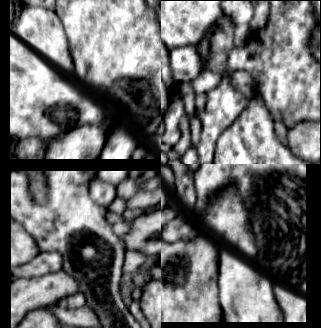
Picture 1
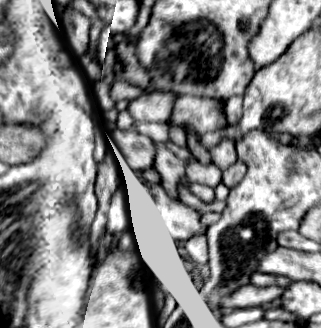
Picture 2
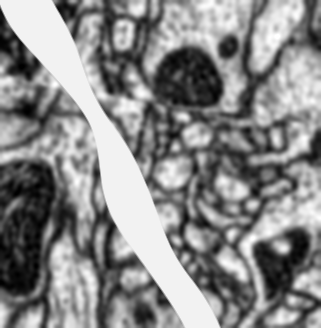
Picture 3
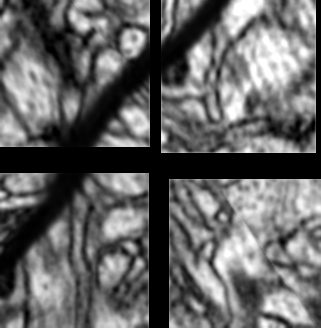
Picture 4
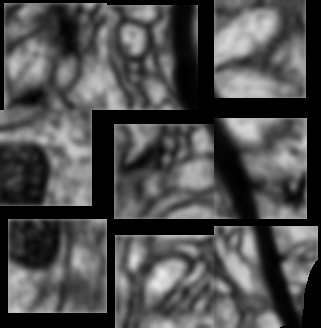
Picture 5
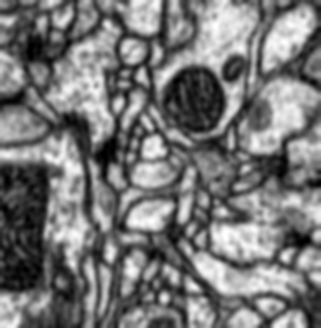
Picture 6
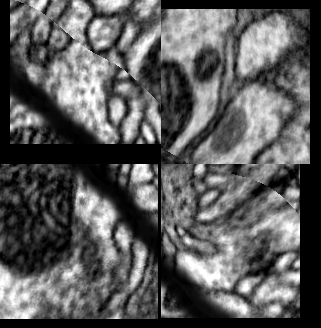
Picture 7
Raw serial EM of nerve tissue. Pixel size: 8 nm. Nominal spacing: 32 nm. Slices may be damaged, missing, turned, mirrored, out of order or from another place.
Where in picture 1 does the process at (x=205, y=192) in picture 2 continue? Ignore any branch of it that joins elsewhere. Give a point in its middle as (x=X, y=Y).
(x=141, y=200)

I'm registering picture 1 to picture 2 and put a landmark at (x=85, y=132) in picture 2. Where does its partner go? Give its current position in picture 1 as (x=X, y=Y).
(x=223, y=147)

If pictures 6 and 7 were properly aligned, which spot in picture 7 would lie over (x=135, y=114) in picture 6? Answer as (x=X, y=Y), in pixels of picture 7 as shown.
(x=136, y=123)

